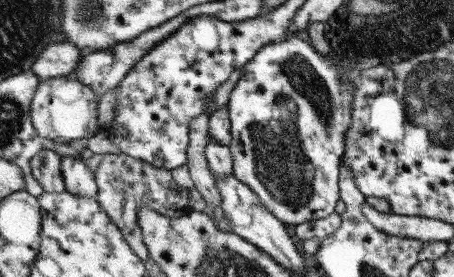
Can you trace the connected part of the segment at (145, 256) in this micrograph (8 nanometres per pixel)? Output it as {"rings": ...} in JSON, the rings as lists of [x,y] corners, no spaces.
{"rings":[[[104,154],[99,167],[95,170],[99,187],[97,200],[110,214],[112,221],[120,226],[129,245],[144,261],[151,259],[149,246],[145,243],[142,226],[138,222],[138,207],[152,207],[162,215],[178,218],[193,211],[191,200],[194,192],[174,179],[173,172],[150,163],[130,157],[126,154]]]}

